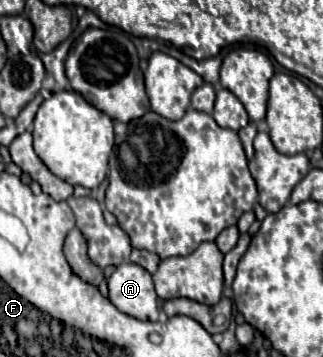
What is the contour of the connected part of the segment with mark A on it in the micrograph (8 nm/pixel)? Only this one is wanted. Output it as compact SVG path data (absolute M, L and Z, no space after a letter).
M131 262L119 264L107 282L109 300L121 312L137 320L159 320L159 298L145 268Z

